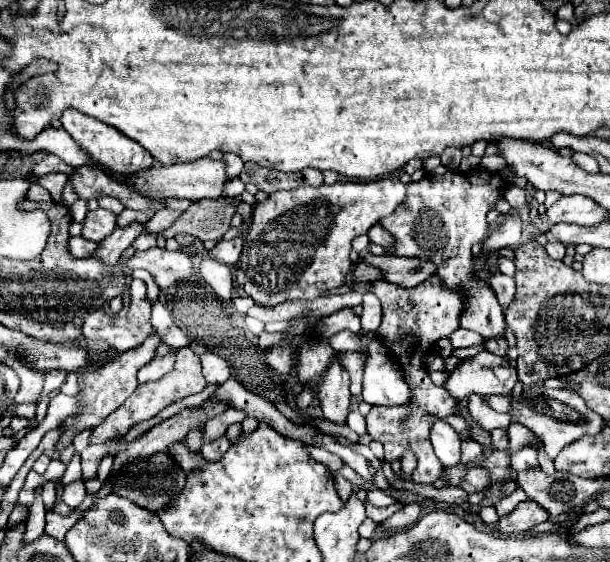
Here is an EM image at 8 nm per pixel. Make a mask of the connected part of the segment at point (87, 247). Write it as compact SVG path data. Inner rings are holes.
M72 237L68 243L70 243L70 253L72 253L76 259L90 257L92 251L96 251L96 247L98 247L98 243L92 243L92 241L82 239L82 237Z

